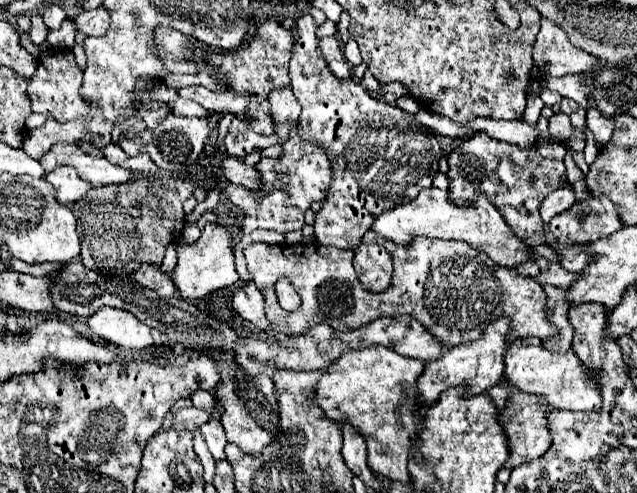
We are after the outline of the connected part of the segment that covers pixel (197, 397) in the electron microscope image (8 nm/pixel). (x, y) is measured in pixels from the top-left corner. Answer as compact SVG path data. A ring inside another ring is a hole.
M197 390L190 398L195 408L203 408L203 410L211 412L211 406L213 406L213 396L211 393L205 390ZM205 396L209 396L209 398L205 398Z

